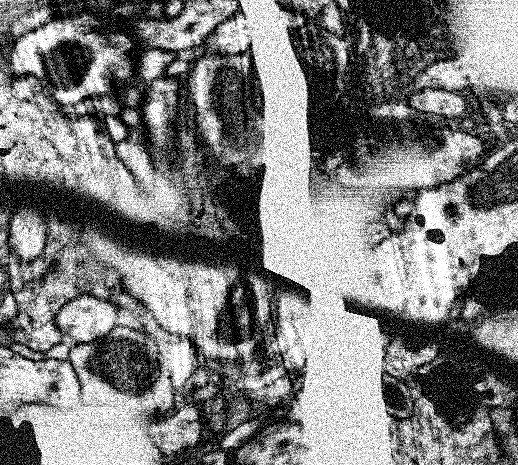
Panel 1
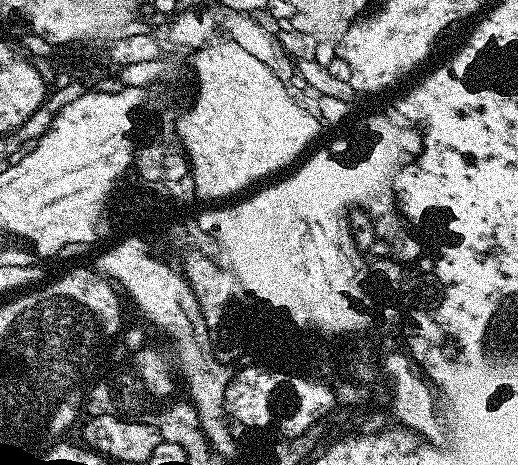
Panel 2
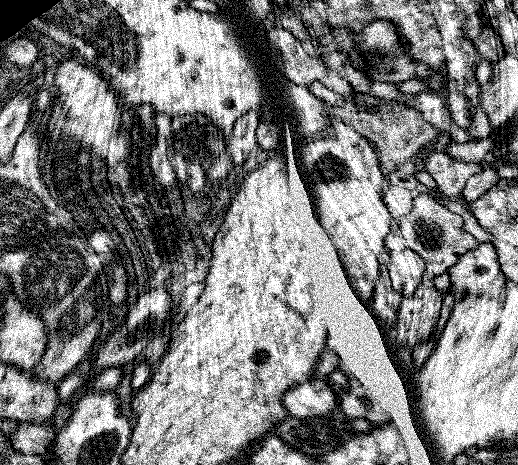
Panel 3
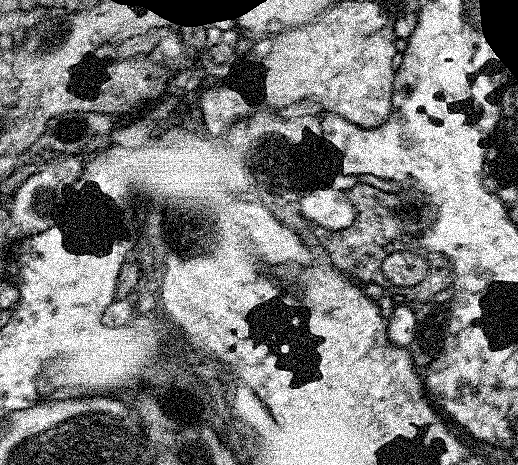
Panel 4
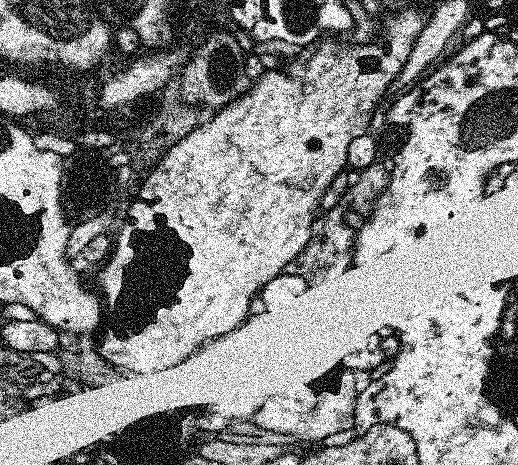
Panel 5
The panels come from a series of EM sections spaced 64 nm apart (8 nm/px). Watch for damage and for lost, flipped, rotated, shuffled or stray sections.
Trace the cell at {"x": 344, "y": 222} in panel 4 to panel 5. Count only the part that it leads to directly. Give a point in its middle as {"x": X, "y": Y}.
{"x": 281, "y": 295}

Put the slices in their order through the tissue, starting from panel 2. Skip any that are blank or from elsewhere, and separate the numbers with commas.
2, 5, 3, 1, 4

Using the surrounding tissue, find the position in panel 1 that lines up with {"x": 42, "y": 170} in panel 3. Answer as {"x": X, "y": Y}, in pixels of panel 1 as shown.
{"x": 396, "y": 127}

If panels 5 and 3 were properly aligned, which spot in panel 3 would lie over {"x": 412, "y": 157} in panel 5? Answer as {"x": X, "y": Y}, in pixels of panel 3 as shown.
{"x": 364, "y": 451}

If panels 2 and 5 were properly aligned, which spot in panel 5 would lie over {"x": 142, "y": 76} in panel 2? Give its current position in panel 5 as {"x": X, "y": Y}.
{"x": 39, "y": 315}

